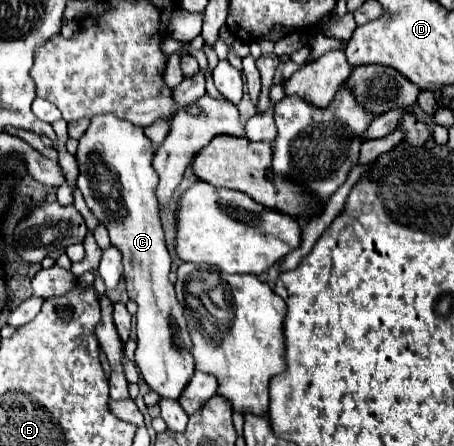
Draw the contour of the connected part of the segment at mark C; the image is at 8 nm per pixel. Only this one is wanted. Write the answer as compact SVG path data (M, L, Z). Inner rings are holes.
M107 112L91 118L89 128L79 138L75 156L81 170L77 186L93 216L107 228L111 244L119 248L127 294L137 304L135 364L149 388L161 398L179 398L195 366L183 306L169 282L171 260L159 222L155 196L159 176L153 168L153 144L141 128Z

